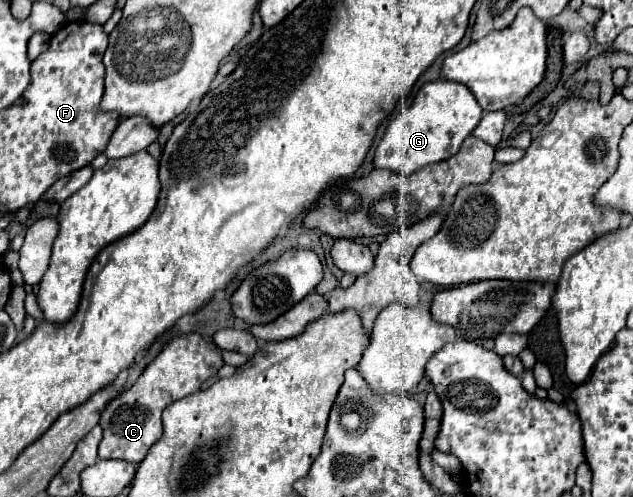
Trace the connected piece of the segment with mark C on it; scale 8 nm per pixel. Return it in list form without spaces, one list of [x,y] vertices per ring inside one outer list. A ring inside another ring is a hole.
[[[187,333],[181,337],[173,337],[161,353],[145,367],[137,383],[113,399],[101,417],[103,439],[99,443],[101,459],[121,459],[129,463],[141,463],[149,451],[149,447],[161,439],[161,413],[173,401],[179,401],[187,395],[199,391],[201,383],[209,377],[217,375],[219,367],[223,367],[223,359],[219,355],[219,347],[207,343],[197,333]]]

